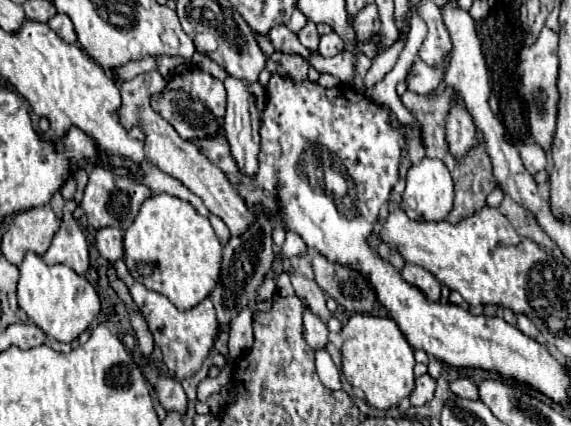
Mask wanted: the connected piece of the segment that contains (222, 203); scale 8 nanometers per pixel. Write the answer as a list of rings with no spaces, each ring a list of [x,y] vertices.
[[[158,71],[136,75],[132,81],[122,81],[120,83],[122,105],[118,109],[120,125],[124,125],[124,129],[132,129],[132,127],[140,125],[144,129],[144,135],[146,135],[144,155],[148,157],[148,161],[152,165],[156,165],[160,171],[164,171],[166,175],[178,179],[194,195],[198,195],[206,203],[206,207],[228,225],[228,229],[234,237],[244,233],[244,229],[248,229],[248,225],[252,225],[252,213],[246,207],[246,203],[240,199],[240,195],[232,189],[232,185],[228,183],[224,173],[216,165],[212,165],[208,161],[208,157],[204,157],[204,153],[194,143],[184,141],[172,129],[172,125],[168,125],[168,121],[164,121],[164,117],[160,117],[160,113],[156,113],[150,107],[150,95],[162,91],[164,87],[166,87],[166,81]]]

